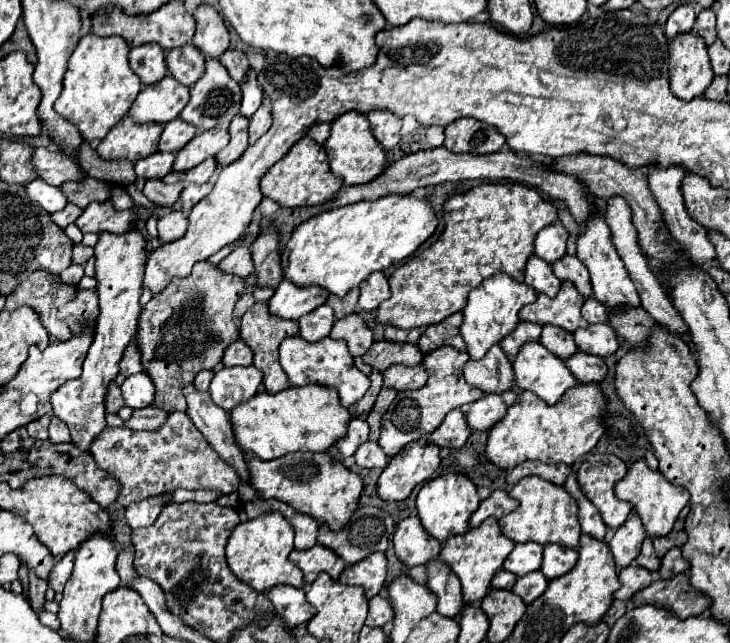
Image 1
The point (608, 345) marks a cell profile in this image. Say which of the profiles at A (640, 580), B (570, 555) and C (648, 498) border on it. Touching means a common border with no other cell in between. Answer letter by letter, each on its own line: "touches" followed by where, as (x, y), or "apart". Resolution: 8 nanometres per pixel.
A: apart
B: apart
C: apart

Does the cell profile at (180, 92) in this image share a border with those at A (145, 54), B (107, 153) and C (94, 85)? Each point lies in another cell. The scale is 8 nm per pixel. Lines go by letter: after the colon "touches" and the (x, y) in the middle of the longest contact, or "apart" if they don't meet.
A: touches (156, 82)
B: touches (144, 122)
C: touches (133, 100)

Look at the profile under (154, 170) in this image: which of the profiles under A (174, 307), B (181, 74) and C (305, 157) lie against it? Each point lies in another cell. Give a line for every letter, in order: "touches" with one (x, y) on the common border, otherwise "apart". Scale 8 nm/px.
A: apart
B: apart
C: apart

